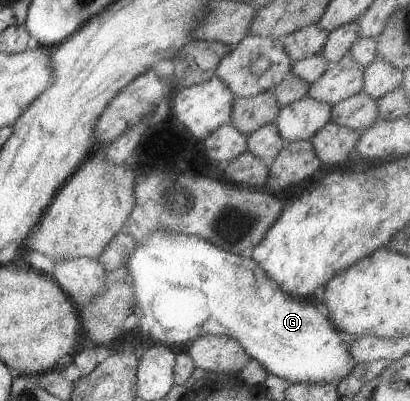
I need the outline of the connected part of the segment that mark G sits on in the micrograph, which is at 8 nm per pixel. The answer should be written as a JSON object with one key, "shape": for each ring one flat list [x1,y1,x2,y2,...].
{"shape":[[156,231,146,243,135,248,128,268,135,290,133,312,142,314,138,334,148,336,148,342,174,349,180,344,204,335,227,336,238,341,248,356,256,359,270,375,292,383,334,383,345,378,355,367,349,344,340,338,340,331,329,317,322,315,305,300,291,297,264,274,253,258,243,257,217,247,194,235]]}

